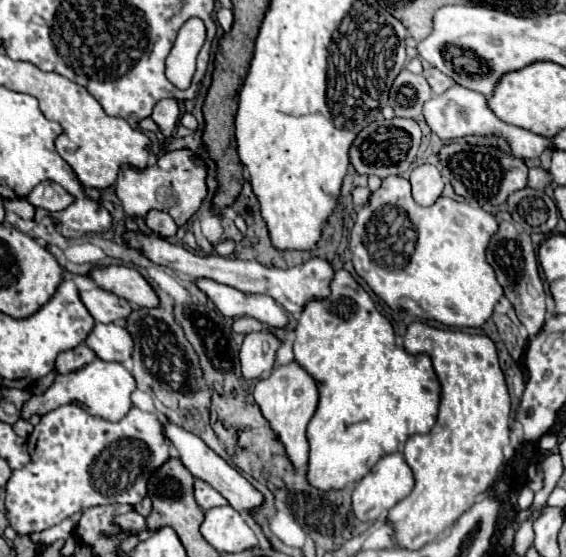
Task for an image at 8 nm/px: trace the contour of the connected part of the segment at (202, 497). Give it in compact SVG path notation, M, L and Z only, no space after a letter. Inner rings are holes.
M195 480L195 498L197 498L197 504L203 510L211 510L211 508L217 508L217 506L227 506L229 504L215 488L211 488L203 480Z

